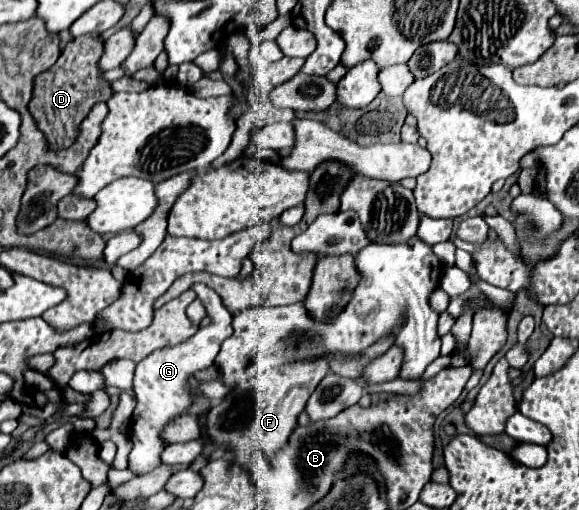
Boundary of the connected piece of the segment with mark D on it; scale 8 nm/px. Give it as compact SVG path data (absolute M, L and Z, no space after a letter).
M84 34L66 44L66 50L60 54L58 62L36 76L34 94L28 104L38 128L46 134L50 148L68 148L80 134L80 124L88 116L90 108L96 102L108 102L112 92L110 82L102 78L102 70L98 66L100 56L104 54L104 42L98 34Z

